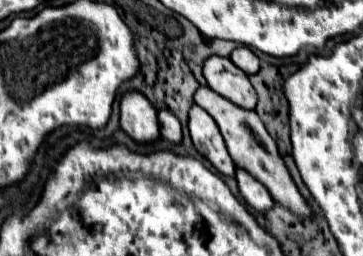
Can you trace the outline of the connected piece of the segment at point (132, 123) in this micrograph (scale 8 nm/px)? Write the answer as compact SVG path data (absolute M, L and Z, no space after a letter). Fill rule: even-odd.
M124 92L120 98L120 128L136 142L152 142L160 136L156 108L142 92Z

